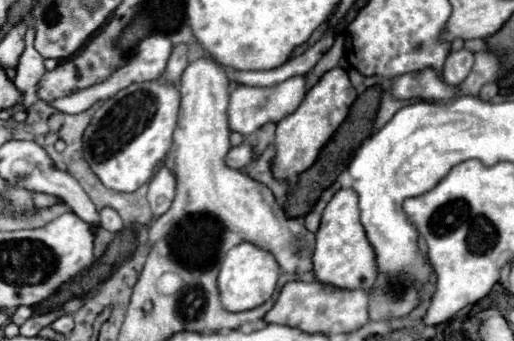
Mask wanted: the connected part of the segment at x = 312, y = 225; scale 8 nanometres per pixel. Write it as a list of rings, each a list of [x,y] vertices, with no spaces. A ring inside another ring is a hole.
[[[318,200],[316,206],[310,210],[310,214],[306,214],[304,224],[306,224],[306,228],[308,228],[310,232],[316,232],[316,230],[318,230],[318,226],[320,226],[320,216],[322,216],[324,206],[326,206],[326,202],[324,202],[324,200]]]

